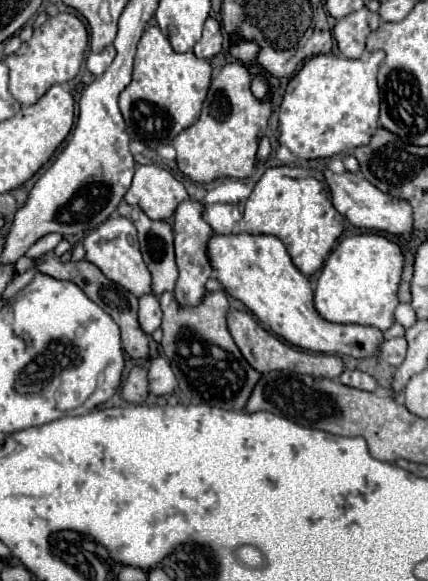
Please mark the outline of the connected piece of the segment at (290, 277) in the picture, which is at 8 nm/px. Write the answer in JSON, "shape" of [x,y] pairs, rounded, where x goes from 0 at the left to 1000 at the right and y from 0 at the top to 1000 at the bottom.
{"shape":[[[579,401],[500,404],[486,418],[486,439],[491,439],[495,460],[505,463],[505,480],[523,491],[523,497],[542,511],[565,518],[598,542],[612,563],[645,578],[668,583],[673,590],[682,590],[701,601],[715,601],[715,604],[734,604],[734,608],[818,611],[832,618],[855,618],[855,614],[874,614],[888,608],[888,594],[897,587],[897,573],[888,566],[860,563],[860,559],[832,559],[832,556],[771,556],[757,546],[748,546],[748,539],[734,528],[734,501],[729,501],[724,480],[687,460],[664,418],[650,408],[579,404]]]}

